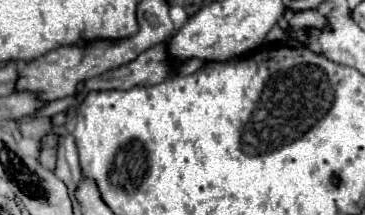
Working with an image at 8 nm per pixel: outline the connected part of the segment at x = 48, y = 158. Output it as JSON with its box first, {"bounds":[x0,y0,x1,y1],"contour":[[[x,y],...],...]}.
{"bounds":[39,138,55,170],"contour":[[[45,138],[45,140],[43,140],[43,150],[41,150],[39,160],[41,160],[41,164],[43,164],[45,168],[53,170],[53,168],[55,168],[55,150],[51,150],[49,144],[51,144],[51,140]]]}

